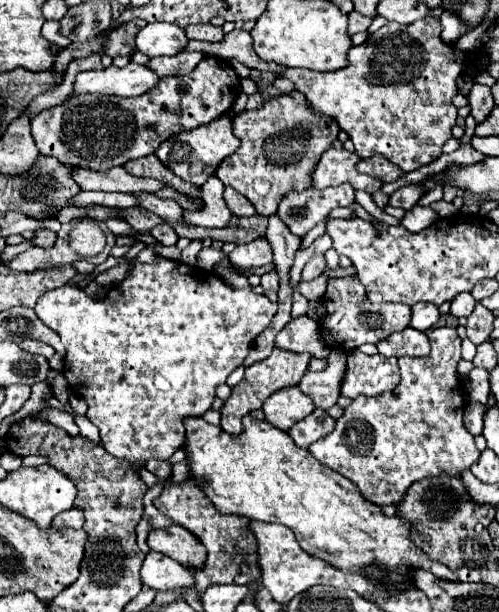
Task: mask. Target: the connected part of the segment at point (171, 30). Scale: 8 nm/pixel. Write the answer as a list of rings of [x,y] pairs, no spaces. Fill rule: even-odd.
[[[153,22],[143,26],[135,36],[135,46],[139,52],[143,52],[149,58],[155,56],[173,56],[181,52],[187,44],[185,30],[167,24],[167,22]]]

